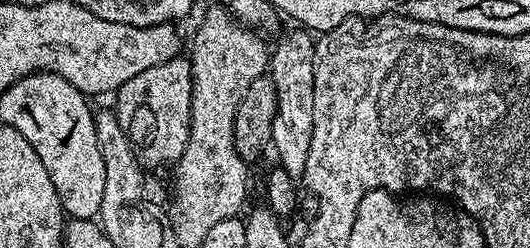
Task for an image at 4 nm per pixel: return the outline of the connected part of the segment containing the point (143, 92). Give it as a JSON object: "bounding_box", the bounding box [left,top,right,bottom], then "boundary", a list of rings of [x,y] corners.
{"bounding_box":[114,57,192,168],"boundary":[[[177,57],[130,77],[114,99],[118,121],[145,168],[174,165],[180,160],[192,120],[192,64],[187,58]]]}

